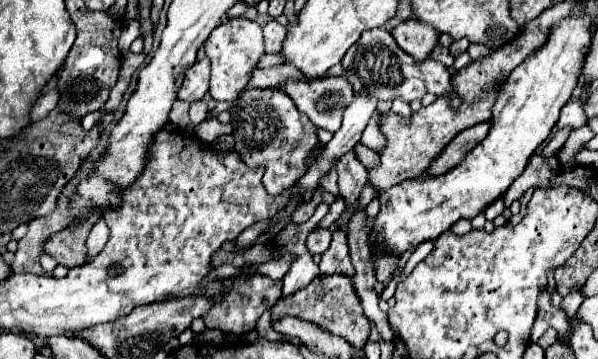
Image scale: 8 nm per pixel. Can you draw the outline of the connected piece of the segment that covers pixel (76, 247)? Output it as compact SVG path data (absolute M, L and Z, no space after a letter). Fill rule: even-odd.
M94 211L90 213L84 223L72 223L70 227L64 227L62 231L50 235L44 243L42 243L42 249L54 257L60 265L66 265L66 267L76 267L76 265L82 265L88 255L86 255L86 235L90 231L90 227L100 219L100 211Z

